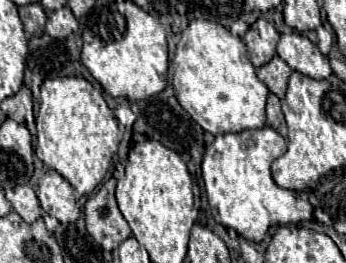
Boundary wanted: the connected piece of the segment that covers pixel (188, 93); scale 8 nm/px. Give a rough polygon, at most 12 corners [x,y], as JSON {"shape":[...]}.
{"shape":[[190,21],[172,59],[208,133],[266,125],[268,87],[240,37]]}

